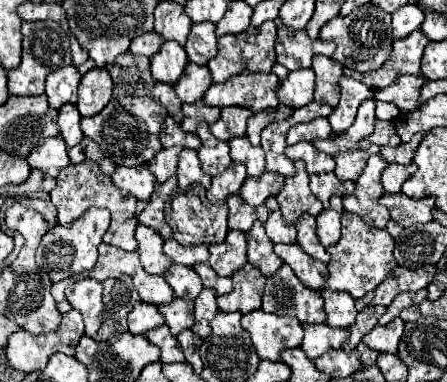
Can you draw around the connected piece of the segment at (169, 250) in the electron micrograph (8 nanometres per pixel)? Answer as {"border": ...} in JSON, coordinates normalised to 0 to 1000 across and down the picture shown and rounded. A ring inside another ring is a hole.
{"border":[[[389,623],[367,634],[367,660],[394,686],[412,696],[434,696],[443,686],[465,686],[461,644],[403,644]]]}

